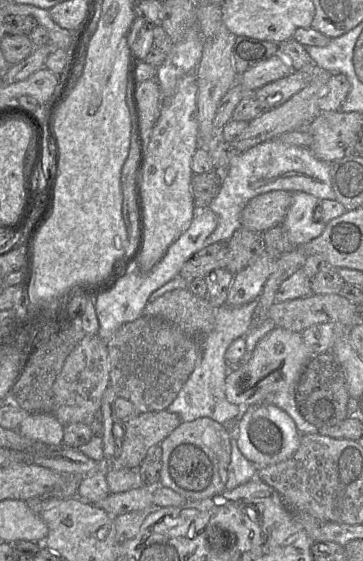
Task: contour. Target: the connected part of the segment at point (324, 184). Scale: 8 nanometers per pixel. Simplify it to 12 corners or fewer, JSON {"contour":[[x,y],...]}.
{"contour":[[279,138],[234,157],[205,246],[229,240],[262,193],[336,200],[331,163]]}

